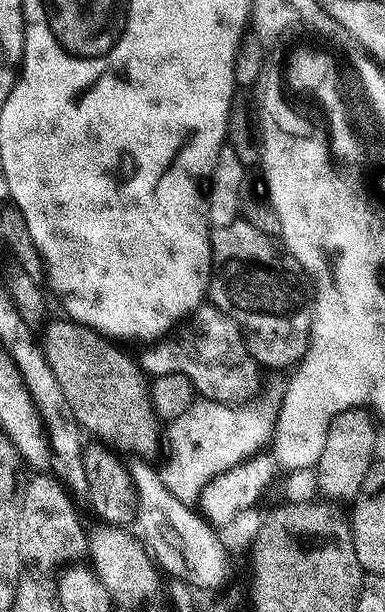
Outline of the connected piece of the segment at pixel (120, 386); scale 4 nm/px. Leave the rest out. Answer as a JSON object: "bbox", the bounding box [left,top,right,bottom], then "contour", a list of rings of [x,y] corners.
{"bbox":[45,323,164,459],"contour":[[[66,323],[62,330],[52,330],[50,345],[54,349],[45,350],[47,363],[50,364],[52,374],[60,383],[64,398],[68,399],[68,404],[72,407],[72,412],[81,428],[87,434],[95,433],[98,436],[95,438],[101,439],[107,446],[123,454],[135,453],[132,455],[138,459],[154,459],[158,453],[158,444],[162,441],[162,433],[164,437],[164,429],[150,398],[147,374],[140,368],[139,362],[135,358],[133,361],[122,350],[125,348],[119,347],[111,338],[103,337],[95,329],[89,329],[86,325],[77,323]]]}

